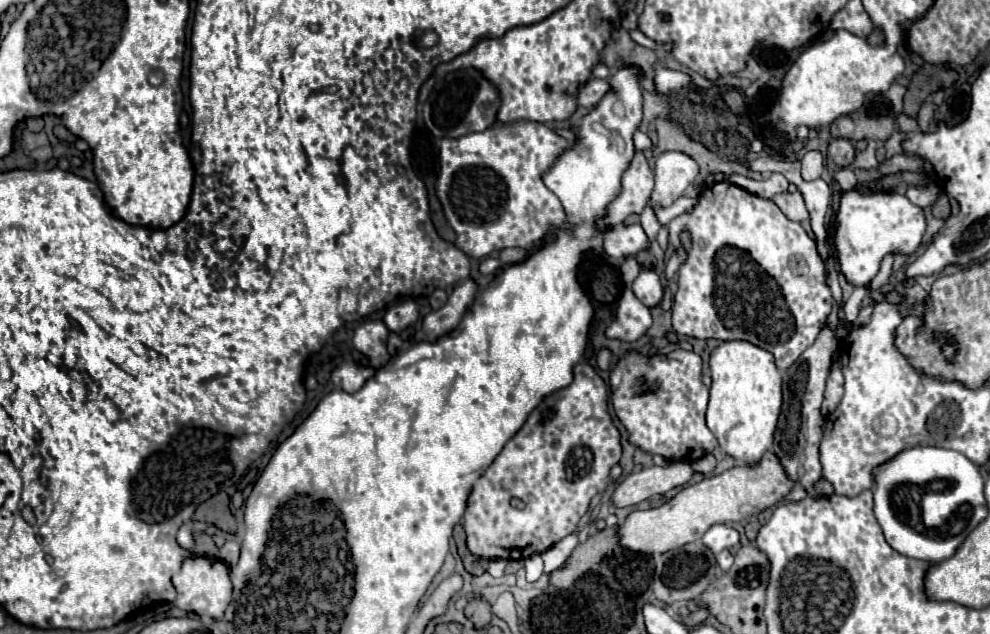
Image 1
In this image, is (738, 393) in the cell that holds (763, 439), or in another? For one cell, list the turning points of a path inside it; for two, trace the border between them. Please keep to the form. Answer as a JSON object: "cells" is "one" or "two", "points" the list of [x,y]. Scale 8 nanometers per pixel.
{"cells":"one","points":[[759,419]]}

